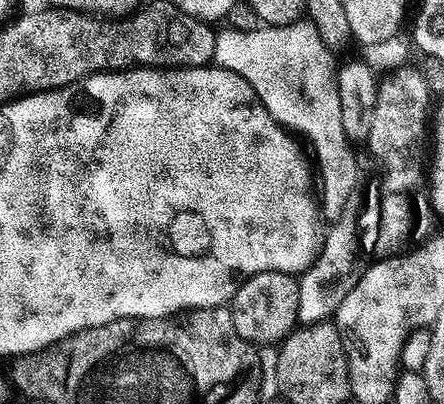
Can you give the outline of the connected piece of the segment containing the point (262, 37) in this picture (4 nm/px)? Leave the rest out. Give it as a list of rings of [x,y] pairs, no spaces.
[[[300,21],[298,23],[290,23],[289,25],[281,25],[280,27],[268,27],[260,25],[255,31],[243,32],[232,29],[224,29],[219,31],[215,37],[215,57],[214,62],[218,66],[229,69],[233,73],[237,73],[249,81],[249,85],[255,91],[255,98],[258,102],[263,104],[263,107],[268,113],[279,122],[281,127],[286,127],[288,132],[294,133],[296,136],[302,137],[304,140],[311,139],[311,151],[313,156],[313,163],[316,167],[319,166],[319,173],[317,169],[317,199],[321,204],[321,211],[324,216],[339,215],[347,207],[347,202],[351,199],[351,194],[355,191],[355,182],[359,179],[359,167],[355,164],[355,155],[351,152],[352,144],[349,142],[345,129],[341,125],[341,97],[337,93],[337,81],[335,80],[335,73],[337,70],[337,59],[330,47],[325,45],[325,41],[321,41],[321,33],[317,33],[317,29],[310,21]]]

